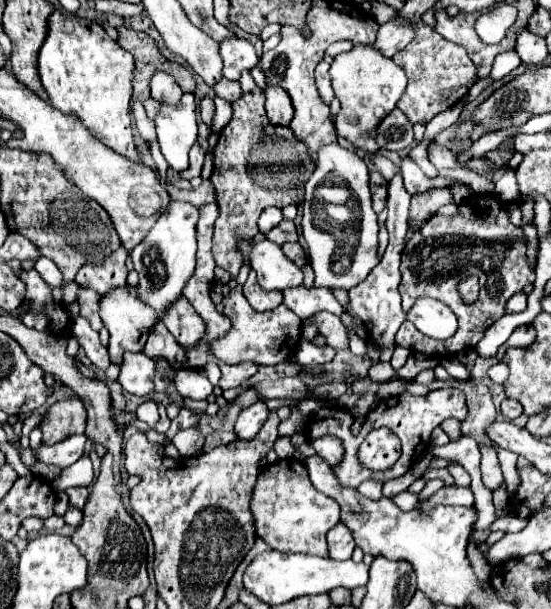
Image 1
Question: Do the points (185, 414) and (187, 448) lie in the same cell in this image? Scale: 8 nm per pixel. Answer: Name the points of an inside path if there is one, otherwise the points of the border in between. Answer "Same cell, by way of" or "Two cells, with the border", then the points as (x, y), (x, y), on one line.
Two cells, with the border (172, 438), (176, 436), (178, 431), (182, 431), (198, 425)

